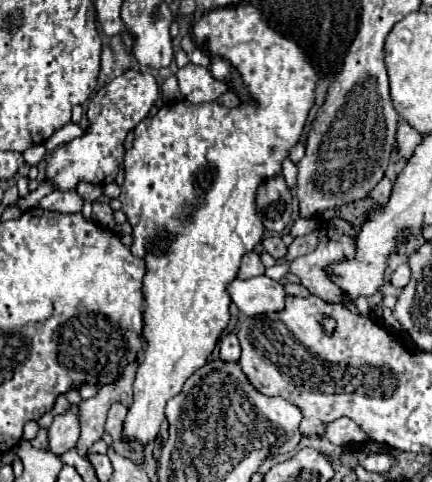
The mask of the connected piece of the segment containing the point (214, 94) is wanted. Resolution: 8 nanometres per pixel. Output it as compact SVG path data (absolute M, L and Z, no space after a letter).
M188 64L178 70L178 84L184 99L192 104L214 102L220 94L226 92L226 84L216 80L208 68Z

